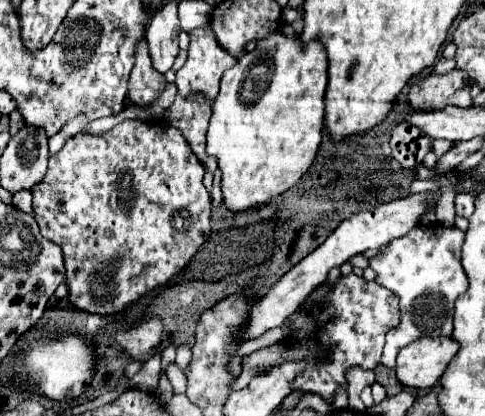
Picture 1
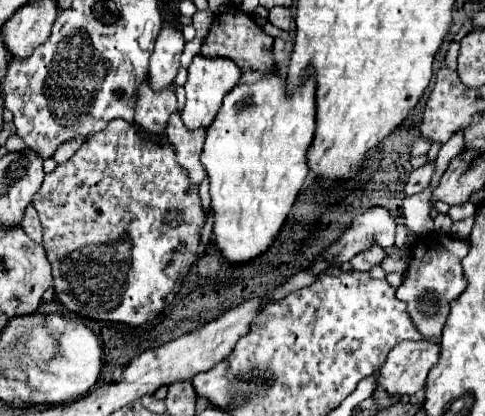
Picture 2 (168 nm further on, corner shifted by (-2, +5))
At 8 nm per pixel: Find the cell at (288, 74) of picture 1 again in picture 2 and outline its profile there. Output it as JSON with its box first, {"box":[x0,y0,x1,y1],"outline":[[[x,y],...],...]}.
{"box":[201,72,315,266],"outline":[[[245,72],[239,84],[225,96],[215,122],[207,128],[201,164],[209,176],[209,196],[213,210],[213,246],[229,266],[247,264],[267,252],[285,224],[297,194],[309,174],[307,148],[315,132],[315,78],[305,82],[293,96],[287,96],[285,80],[279,74]]]}

